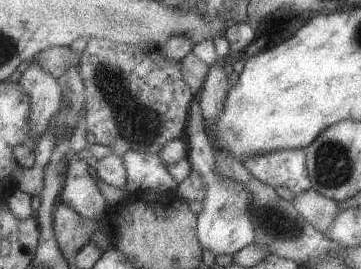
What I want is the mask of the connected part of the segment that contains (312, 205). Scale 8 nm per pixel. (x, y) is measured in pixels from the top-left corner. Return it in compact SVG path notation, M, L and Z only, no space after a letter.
M314 188L295 193L291 202L302 213L302 217L320 232L328 231L341 212L339 202L320 195Z

